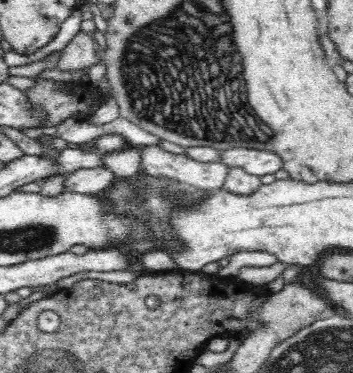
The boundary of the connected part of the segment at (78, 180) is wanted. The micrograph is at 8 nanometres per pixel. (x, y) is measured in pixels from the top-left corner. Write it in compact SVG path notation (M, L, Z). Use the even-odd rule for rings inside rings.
M106 166L79 169L66 175L64 190L79 194L98 194L107 190L116 178L116 174Z

